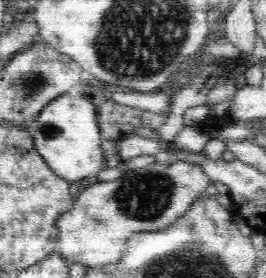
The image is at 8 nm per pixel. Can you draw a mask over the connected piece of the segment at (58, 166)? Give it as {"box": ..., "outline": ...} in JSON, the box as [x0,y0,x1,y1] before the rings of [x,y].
{"box":[30,91,105,183],"outline":[[[72,91],[55,98],[33,122],[30,135],[35,148],[58,177],[71,183],[96,175],[105,166],[97,118],[93,102]]]}

